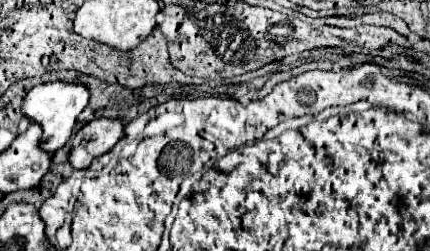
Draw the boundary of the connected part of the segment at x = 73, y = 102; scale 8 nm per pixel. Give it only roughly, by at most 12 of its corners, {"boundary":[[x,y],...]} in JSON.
{"boundary":[[45,82],[29,90],[23,114],[43,126],[53,154],[71,140],[89,88]]}

